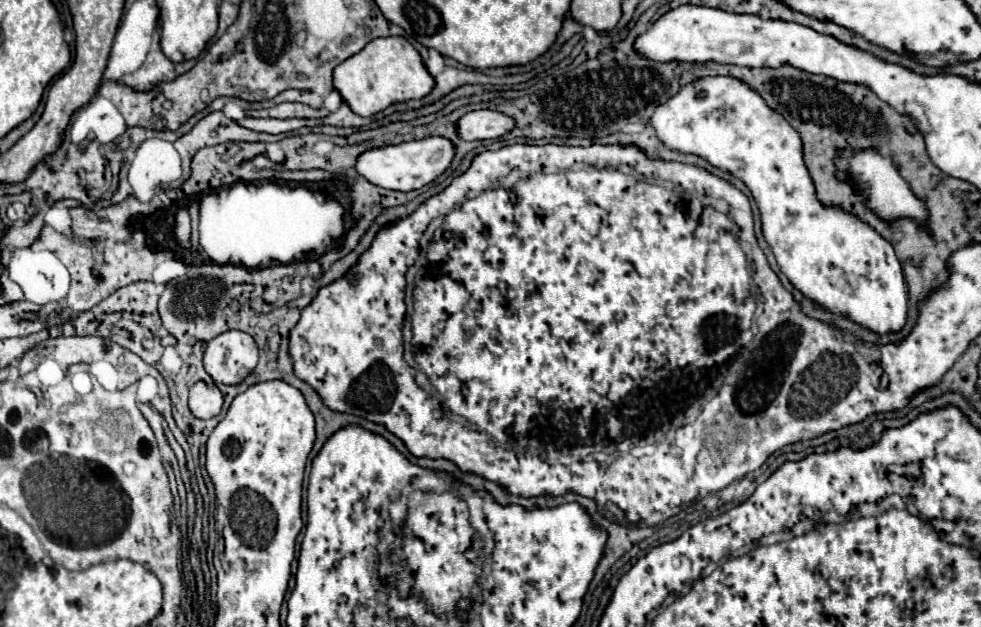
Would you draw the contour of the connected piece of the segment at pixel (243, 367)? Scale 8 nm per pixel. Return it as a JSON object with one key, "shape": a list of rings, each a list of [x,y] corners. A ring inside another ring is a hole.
{"shape":[[[228,330],[208,342],[204,368],[222,384],[242,382],[258,364],[258,346],[254,338],[240,330]]]}

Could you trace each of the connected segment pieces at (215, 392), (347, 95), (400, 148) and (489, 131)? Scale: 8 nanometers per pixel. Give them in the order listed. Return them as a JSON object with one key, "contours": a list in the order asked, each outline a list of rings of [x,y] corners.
{"contours":[[[[196,382],[190,390],[190,410],[196,418],[214,418],[220,414],[224,404],[222,392],[216,384]]],[[[402,36],[374,38],[358,54],[352,54],[334,68],[334,88],[358,116],[374,116],[394,102],[424,98],[434,86],[418,50]]],[[[430,136],[430,138],[402,142],[394,146],[364,150],[356,158],[356,172],[380,188],[410,192],[436,180],[436,176],[440,176],[450,166],[452,158],[454,158],[454,146],[446,138]]],[[[472,110],[456,122],[456,132],[462,140],[492,140],[512,130],[514,120],[494,110]]]]}

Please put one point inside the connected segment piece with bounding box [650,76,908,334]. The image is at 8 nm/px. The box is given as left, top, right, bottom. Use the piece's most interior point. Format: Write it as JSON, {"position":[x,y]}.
{"position":[829,254]}

